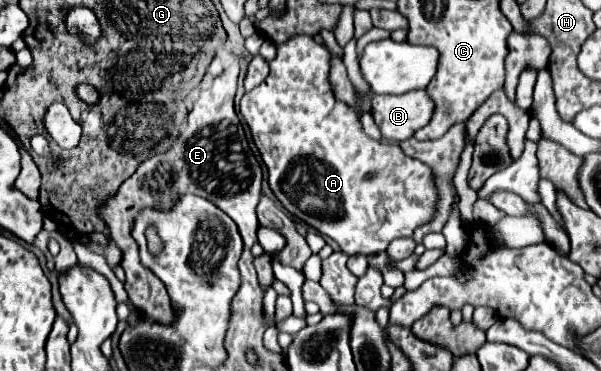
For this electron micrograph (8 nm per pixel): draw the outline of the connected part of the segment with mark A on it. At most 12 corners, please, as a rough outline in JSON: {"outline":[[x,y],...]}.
{"outline":[[312,36],[240,114],[282,206],[368,256],[432,220],[432,170],[370,140]]}

